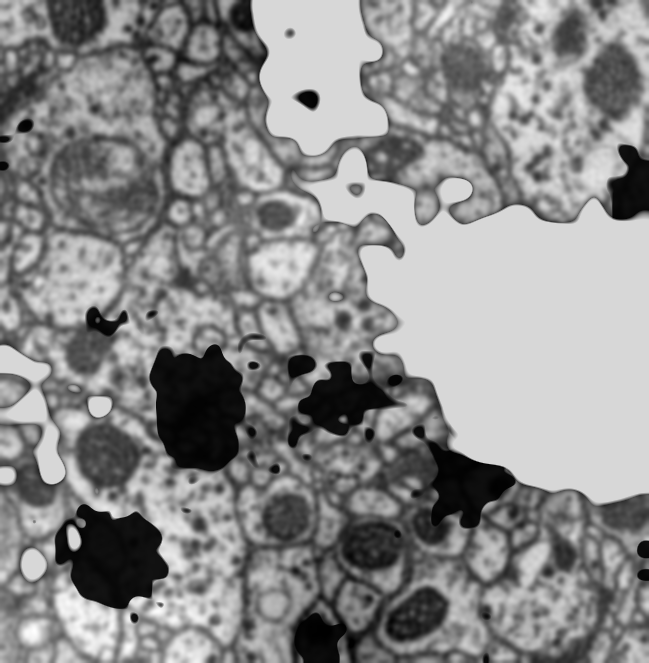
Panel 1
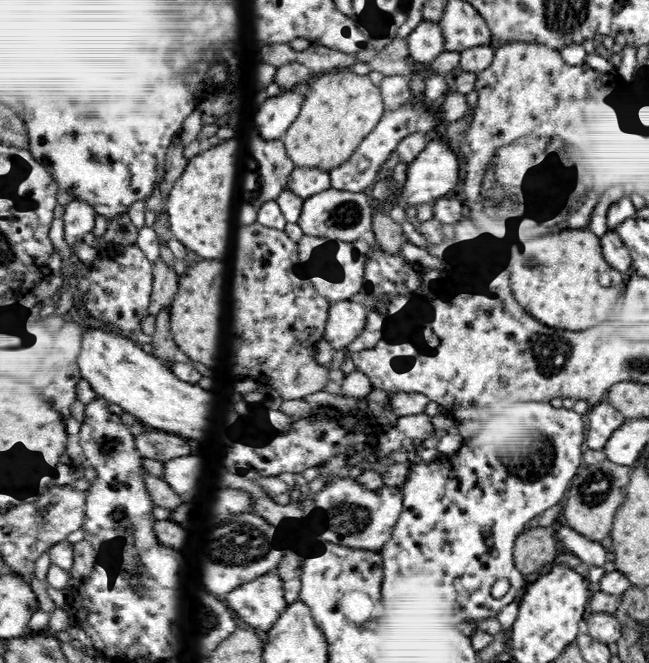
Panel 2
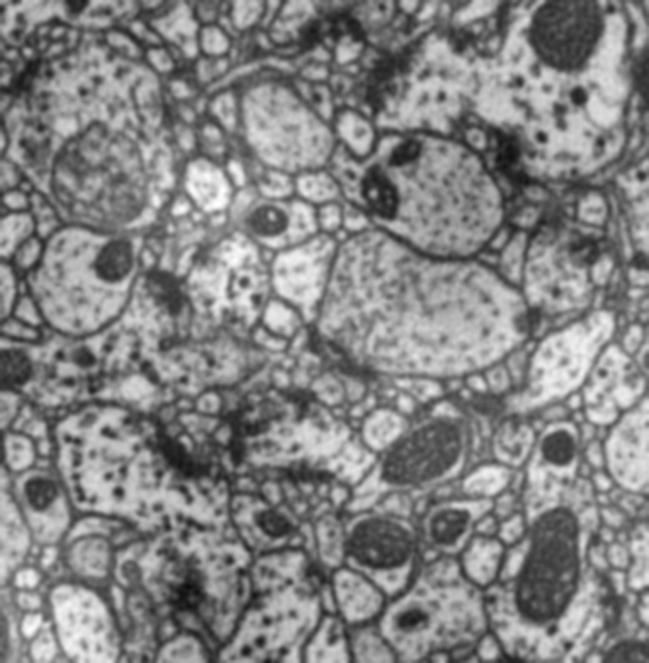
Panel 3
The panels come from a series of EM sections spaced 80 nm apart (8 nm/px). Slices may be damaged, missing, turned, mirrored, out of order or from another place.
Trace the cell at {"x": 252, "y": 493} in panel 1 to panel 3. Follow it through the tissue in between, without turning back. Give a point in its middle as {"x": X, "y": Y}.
{"x": 261, "y": 527}

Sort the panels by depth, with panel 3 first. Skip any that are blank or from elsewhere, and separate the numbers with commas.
3, 2, 1

